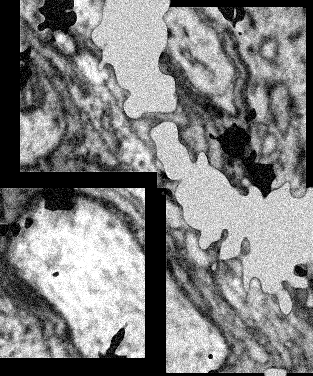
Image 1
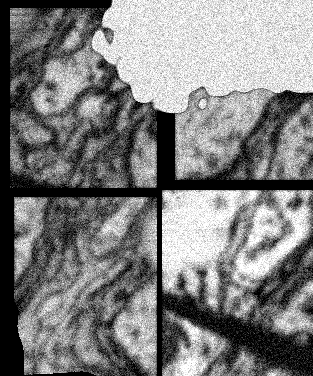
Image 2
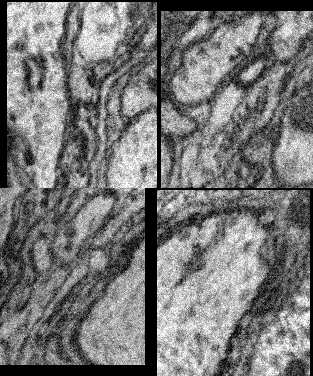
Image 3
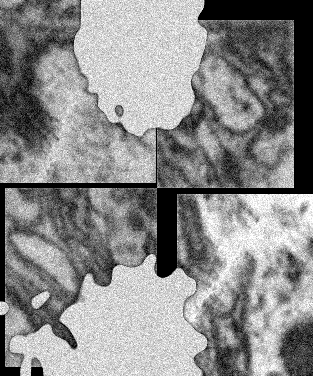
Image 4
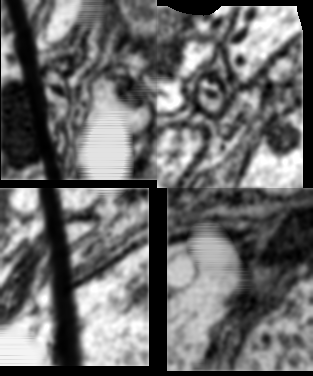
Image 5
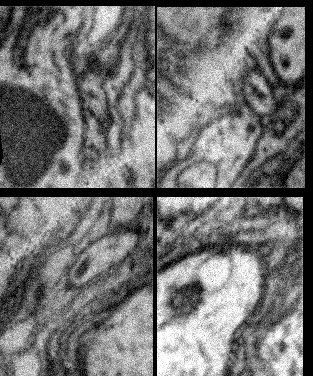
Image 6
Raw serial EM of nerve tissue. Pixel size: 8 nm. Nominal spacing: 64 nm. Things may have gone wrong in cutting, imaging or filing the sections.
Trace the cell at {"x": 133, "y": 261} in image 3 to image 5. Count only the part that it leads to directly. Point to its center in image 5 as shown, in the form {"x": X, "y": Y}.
{"x": 114, "y": 343}

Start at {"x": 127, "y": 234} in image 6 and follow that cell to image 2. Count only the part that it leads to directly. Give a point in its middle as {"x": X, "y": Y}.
{"x": 113, "y": 231}

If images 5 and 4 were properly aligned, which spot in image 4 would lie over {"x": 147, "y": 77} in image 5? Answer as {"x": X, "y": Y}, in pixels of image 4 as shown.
{"x": 257, "y": 110}

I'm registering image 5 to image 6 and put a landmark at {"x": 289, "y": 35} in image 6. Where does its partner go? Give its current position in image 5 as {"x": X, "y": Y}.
{"x": 239, "y": 41}

